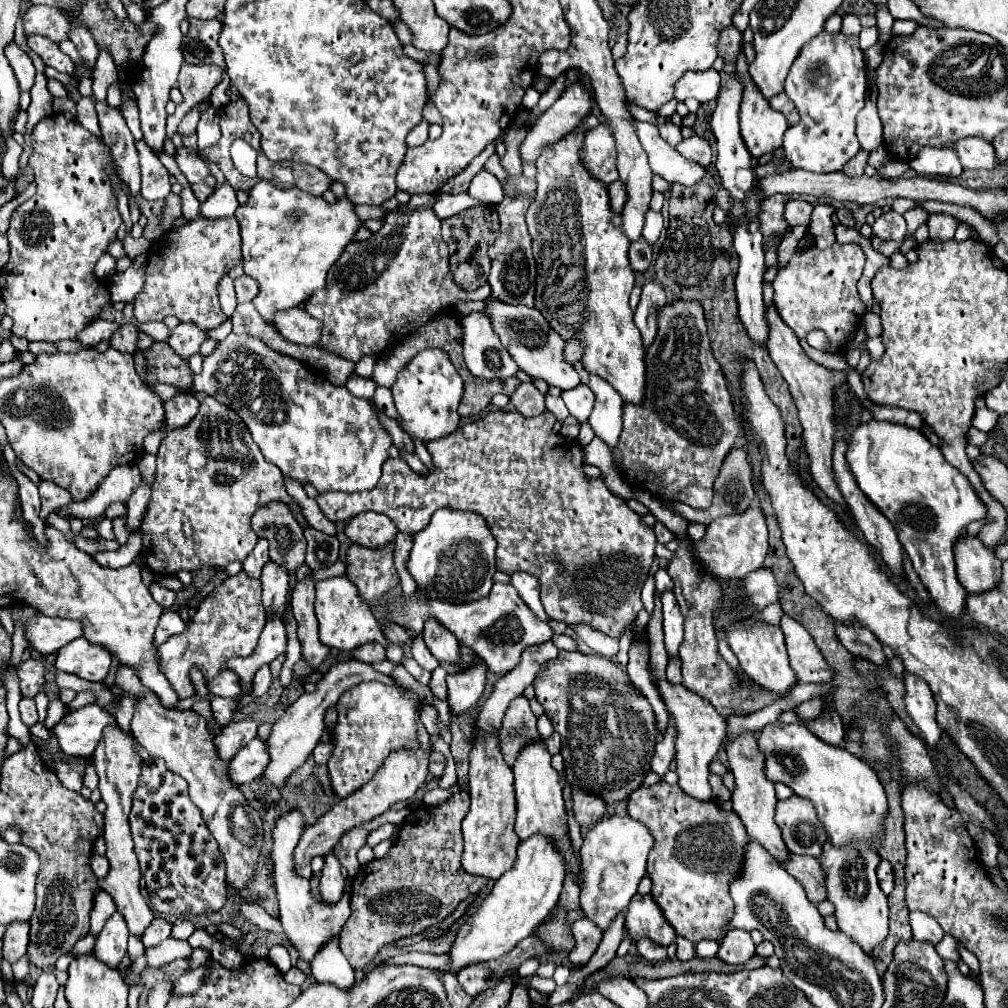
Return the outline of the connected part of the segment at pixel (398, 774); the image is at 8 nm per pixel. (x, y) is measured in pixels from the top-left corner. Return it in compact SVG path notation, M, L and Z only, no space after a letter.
M421 748L417 752L411 750L397 750L391 754L391 758L385 760L383 768L375 774L375 778L371 782L367 782L363 788L359 788L355 794L351 794L349 798L339 800L333 808L329 808L323 816L317 818L317 822L313 826L307 826L297 850L295 850L295 868L297 874L303 878L311 878L311 858L313 856L325 856L331 848L335 848L339 844L339 840L343 838L343 834L347 834L349 830L363 826L367 822L371 822L373 818L377 818L379 814L387 812L395 802L401 800L409 800L415 796L415 792L425 784L427 778L427 764L429 764L429 754Z

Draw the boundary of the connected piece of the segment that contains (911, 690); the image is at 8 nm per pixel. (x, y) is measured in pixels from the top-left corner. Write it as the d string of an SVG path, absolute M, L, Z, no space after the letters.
M905 674L905 708L913 724L921 730L925 742L931 748L937 748L941 740L941 728L935 722L935 700L929 686L913 674Z

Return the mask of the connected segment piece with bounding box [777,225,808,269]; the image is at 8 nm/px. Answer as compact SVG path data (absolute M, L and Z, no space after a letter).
M804 225L789 227L777 251L779 252L777 253L777 263L779 269L783 268L783 266L789 262L789 259L797 250L800 239L805 235L807 230L808 227Z

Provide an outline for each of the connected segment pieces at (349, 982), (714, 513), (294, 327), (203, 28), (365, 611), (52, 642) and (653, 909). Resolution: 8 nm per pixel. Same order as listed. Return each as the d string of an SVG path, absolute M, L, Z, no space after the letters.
M339 940L329 942L323 950L319 950L319 954L311 960L311 974L317 982L331 982L333 986L339 986L339 990L355 986L355 972L339 950Z
M733 448L733 450L727 454L727 458L725 458L725 462L723 462L723 466L721 466L721 472L719 472L719 476L717 476L717 480L715 480L715 486L713 486L715 498L713 498L713 506L711 506L711 508L707 508L707 510L695 510L695 508L689 508L689 506L685 506L685 504L681 504L681 502L667 504L667 508L669 508L671 512L683 516L687 522L697 522L697 524L703 524L703 526L709 526L715 518L721 518L721 516L743 514L743 512L749 508L751 500L755 498L755 490L753 490L751 478L753 478L753 476L751 476L751 466L749 466L749 462L747 462L745 450L743 450L743 448Z
M303 308L277 312L275 328L285 340L303 346L319 346L319 338L323 334L323 324L317 318L311 318Z
M189 18L189 34L183 38L183 56L189 64L217 64L225 68L223 52L217 44L221 20Z
M347 576L319 580L315 584L315 590L317 590L315 614L319 620L319 640L323 644L327 644L331 648L339 648L339 650L353 650L367 642L379 642L384 648L389 646L373 612L361 600L355 584L349 582Z
M13 606L11 618L23 624L25 640L29 642L29 648L35 648L43 656L57 652L61 646L65 646L67 642L83 634L79 622L53 618L31 606L25 606L25 608Z
M635 894L625 916L627 916L625 928L629 930L633 942L645 936L661 946L669 946L677 938L667 918L663 918L659 906L655 906L655 898L651 898L651 894Z

